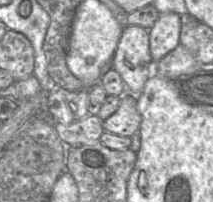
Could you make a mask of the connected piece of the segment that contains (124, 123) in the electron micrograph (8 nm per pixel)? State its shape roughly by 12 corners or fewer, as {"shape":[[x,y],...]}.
{"shape":[[126,91],[117,111],[103,121],[104,132],[132,137],[141,115],[137,96]]}

